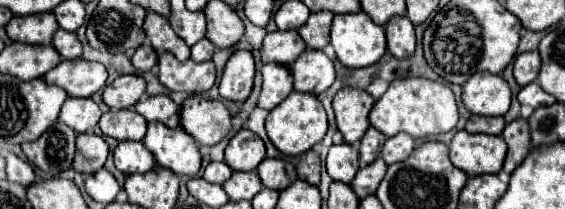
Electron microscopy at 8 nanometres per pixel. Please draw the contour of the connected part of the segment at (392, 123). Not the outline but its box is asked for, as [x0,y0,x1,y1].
[369,77,457,137]

